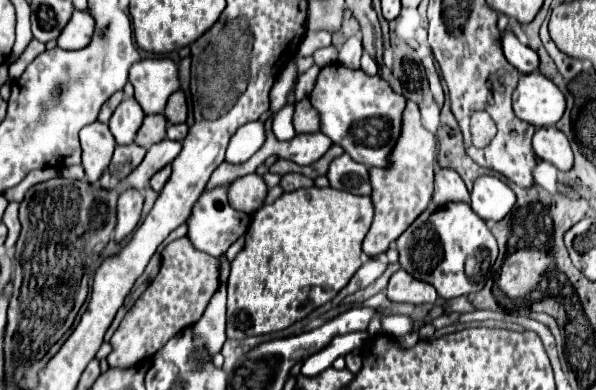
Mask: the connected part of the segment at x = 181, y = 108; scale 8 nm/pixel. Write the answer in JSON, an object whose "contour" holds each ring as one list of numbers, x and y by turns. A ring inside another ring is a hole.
{"contour":[[178,90,178,92,174,92,174,94,168,98,164,116,166,116,168,124,180,124,180,122,186,122,186,114,188,114,186,98,184,98,184,92]]}

